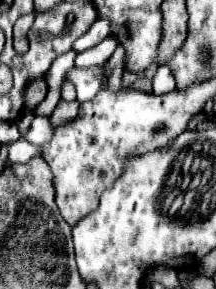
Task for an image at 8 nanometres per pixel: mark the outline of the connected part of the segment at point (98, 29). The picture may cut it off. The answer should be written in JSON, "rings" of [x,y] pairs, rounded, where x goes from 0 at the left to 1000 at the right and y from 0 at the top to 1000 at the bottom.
{"rings":[[[449,69],[366,138],[338,145],[338,173],[347,180],[384,180],[403,166],[431,166],[449,159],[477,131],[495,131],[505,118],[505,69]]]}

